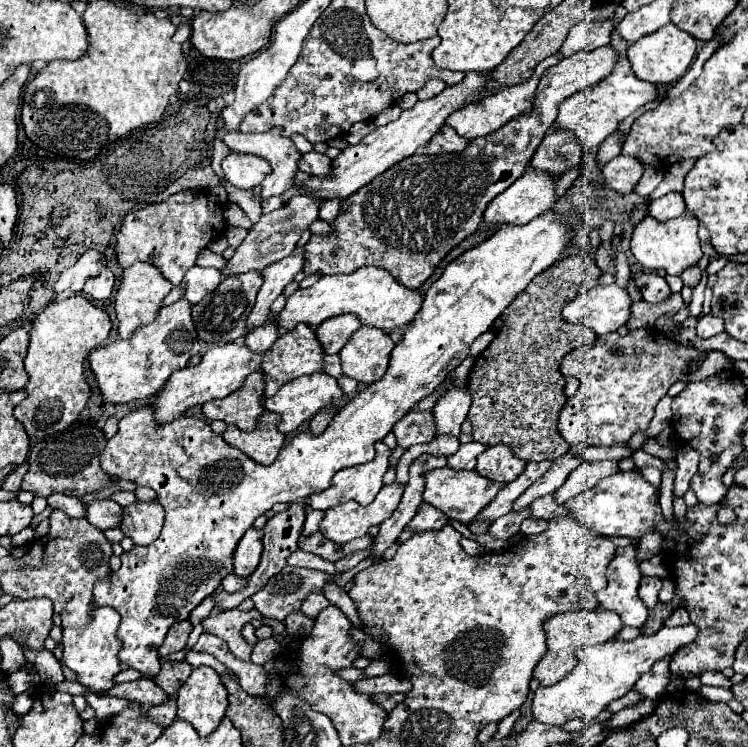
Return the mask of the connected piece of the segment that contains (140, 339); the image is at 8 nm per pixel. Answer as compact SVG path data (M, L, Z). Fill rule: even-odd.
M179 299L169 307L161 307L155 321L139 327L129 339L117 339L91 351L89 367L97 379L97 387L105 403L135 403L155 395L173 371L187 367L187 361L191 359L195 349L197 331L191 319L191 303Z

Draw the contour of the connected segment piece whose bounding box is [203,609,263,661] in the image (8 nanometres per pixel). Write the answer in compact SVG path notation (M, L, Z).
M231 609L227 613L209 615L207 619L203 619L203 629L209 631L209 633L215 633L223 641L227 641L227 645L229 645L231 653L235 653L235 657L249 661L249 655L251 655L253 645L243 639L241 627L245 623L249 623L251 619L263 619L263 617L257 615L255 609L253 611L247 611L247 613L243 613L239 609Z

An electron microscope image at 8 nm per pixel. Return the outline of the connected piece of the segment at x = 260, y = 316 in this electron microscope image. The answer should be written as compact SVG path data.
M297 247L289 257L277 261L275 265L269 265L263 273L265 283L261 285L259 293L257 293L257 303L253 305L249 319L247 319L247 333L251 333L257 325L261 325L261 321L265 321L265 317L269 317L269 307L271 303L281 295L283 287L287 283L293 281L293 277L303 271L303 247Z

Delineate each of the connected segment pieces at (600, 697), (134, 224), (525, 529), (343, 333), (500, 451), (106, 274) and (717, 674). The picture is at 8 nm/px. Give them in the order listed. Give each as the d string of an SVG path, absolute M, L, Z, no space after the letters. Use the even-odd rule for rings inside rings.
M695 625L673 627L673 629L663 627L659 633L651 637L639 635L631 641L607 641L603 645L577 651L575 653L577 665L565 679L561 679L551 687L539 687L535 691L531 705L533 719L557 727L575 717L581 717L585 721L595 719L611 701L621 699L643 673L651 671L655 661L663 659L665 655L673 655L683 645L689 645L695 637L697 637Z
M181 191L163 203L147 205L145 209L127 213L115 237L115 257L121 269L127 269L135 261L151 263L161 269L169 283L179 285L185 271L195 265L199 251L207 247L217 233L225 233L223 207L209 201L201 191Z
M529 517L521 523L521 533L523 535L537 535L537 533L543 533L547 529L547 521L545 519L535 519L535 517Z
M341 315L333 317L329 321L323 321L317 329L315 335L323 347L323 353L335 355L341 351L341 347L347 343L347 339L361 327L359 319L355 315Z
M495 445L485 449L479 459L477 459L477 467L475 471L481 473L483 477L489 477L491 481L497 483L509 483L513 479L517 479L523 469L525 469L525 461L517 459L507 445Z
M105 267L105 269L101 269L101 273L99 273L97 277L85 281L83 293L85 293L89 299L105 301L105 299L111 295L111 291L113 291L113 283L115 283L115 277L113 277L113 273Z
M703 671L703 673L699 675L699 679L701 679L701 685L717 685L717 687L731 689L729 679L727 679L721 671Z

